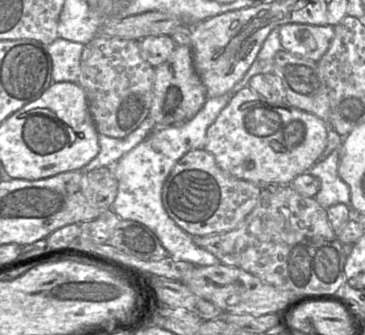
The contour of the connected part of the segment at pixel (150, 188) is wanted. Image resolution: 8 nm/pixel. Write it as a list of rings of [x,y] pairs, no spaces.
[[[274,28],[263,42],[254,62],[243,78],[230,92],[217,97],[208,97],[203,107],[189,121],[156,127],[155,121],[148,116],[138,128],[124,138],[113,138],[98,133],[99,153],[79,171],[87,173],[97,168],[111,167],[118,182],[117,195],[111,209],[120,219],[137,221],[152,230],[173,259],[191,262],[195,266],[212,266],[220,263],[212,253],[197,246],[193,237],[180,228],[168,215],[162,203],[162,188],[180,158],[189,151],[204,148],[207,129],[231,97],[248,86],[254,75],[273,73],[274,58],[281,49],[279,28]]]

